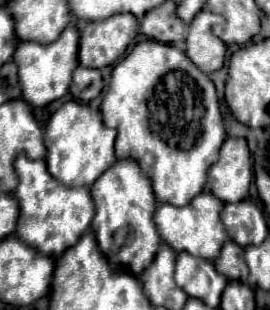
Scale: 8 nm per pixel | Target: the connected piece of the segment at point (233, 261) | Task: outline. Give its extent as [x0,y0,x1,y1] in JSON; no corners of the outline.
[214,240,248,282]

